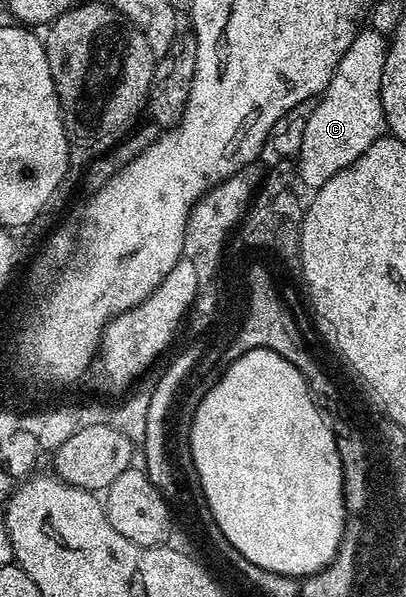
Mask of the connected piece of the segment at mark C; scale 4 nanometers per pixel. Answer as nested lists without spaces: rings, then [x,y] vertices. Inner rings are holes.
[[[365,27],[350,43],[334,75],[306,123],[298,154],[300,181],[315,191],[322,188],[338,171],[348,169],[379,137],[385,136],[386,122],[382,107],[382,71],[386,67],[388,41],[377,29]]]

